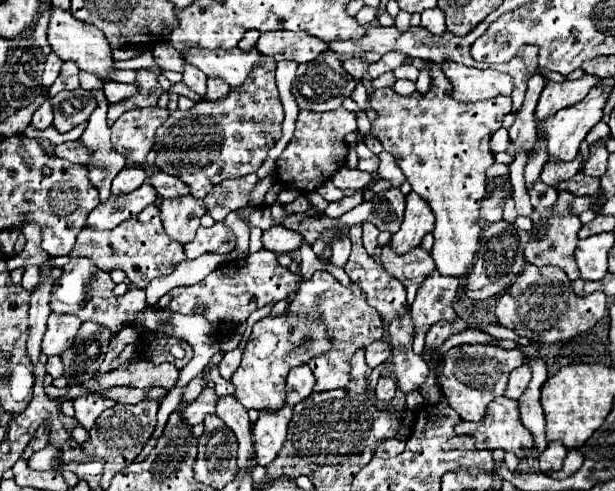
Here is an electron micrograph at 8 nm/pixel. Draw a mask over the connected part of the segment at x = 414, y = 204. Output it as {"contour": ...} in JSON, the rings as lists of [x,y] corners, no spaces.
{"contour":[[[409,193],[407,195],[407,209],[405,209],[405,219],[401,223],[401,229],[393,235],[391,239],[391,247],[397,253],[405,253],[409,251],[409,247],[417,247],[417,243],[421,243],[423,235],[429,233],[433,229],[433,211],[429,207],[429,203],[425,203],[425,199],[421,199],[417,193]]]}

